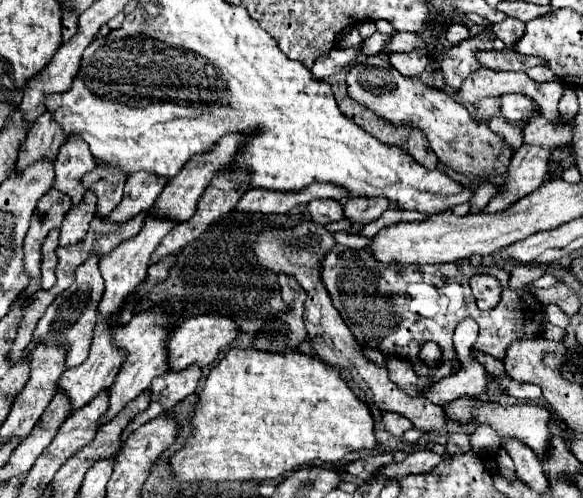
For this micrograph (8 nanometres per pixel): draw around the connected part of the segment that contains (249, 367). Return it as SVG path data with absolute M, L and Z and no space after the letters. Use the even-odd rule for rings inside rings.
M230 349L226 357L214 365L210 371L204 389L200 393L198 405L194 407L194 435L186 441L186 447L170 457L170 467L174 473L176 481L272 481L284 473L290 473L298 467L308 467L308 465L338 465L346 453L358 451L358 449L374 449L378 445L376 435L374 435L374 417L370 407L354 395L354 391L346 385L346 379L342 377L340 371L334 367L328 367L324 361L304 355L304 353L266 353L258 349Z

